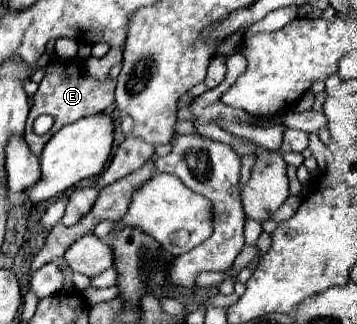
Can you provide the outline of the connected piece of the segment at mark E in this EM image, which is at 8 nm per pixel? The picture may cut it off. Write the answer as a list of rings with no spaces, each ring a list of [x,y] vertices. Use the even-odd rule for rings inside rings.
[[[58,62],[50,72],[46,72],[46,76],[42,78],[40,82],[40,88],[38,92],[34,94],[34,106],[30,108],[30,114],[28,114],[28,120],[26,120],[26,142],[28,146],[32,148],[32,152],[36,156],[40,156],[44,144],[66,124],[70,122],[76,122],[84,116],[92,116],[92,114],[100,114],[104,112],[112,102],[114,102],[114,86],[116,82],[114,80],[106,80],[106,82],[100,82],[96,78],[92,78],[86,68],[82,68],[78,62]],[[40,114],[50,114],[54,116],[54,126],[48,134],[44,136],[38,136],[34,130],[32,130],[32,124],[34,120],[40,116]]]

